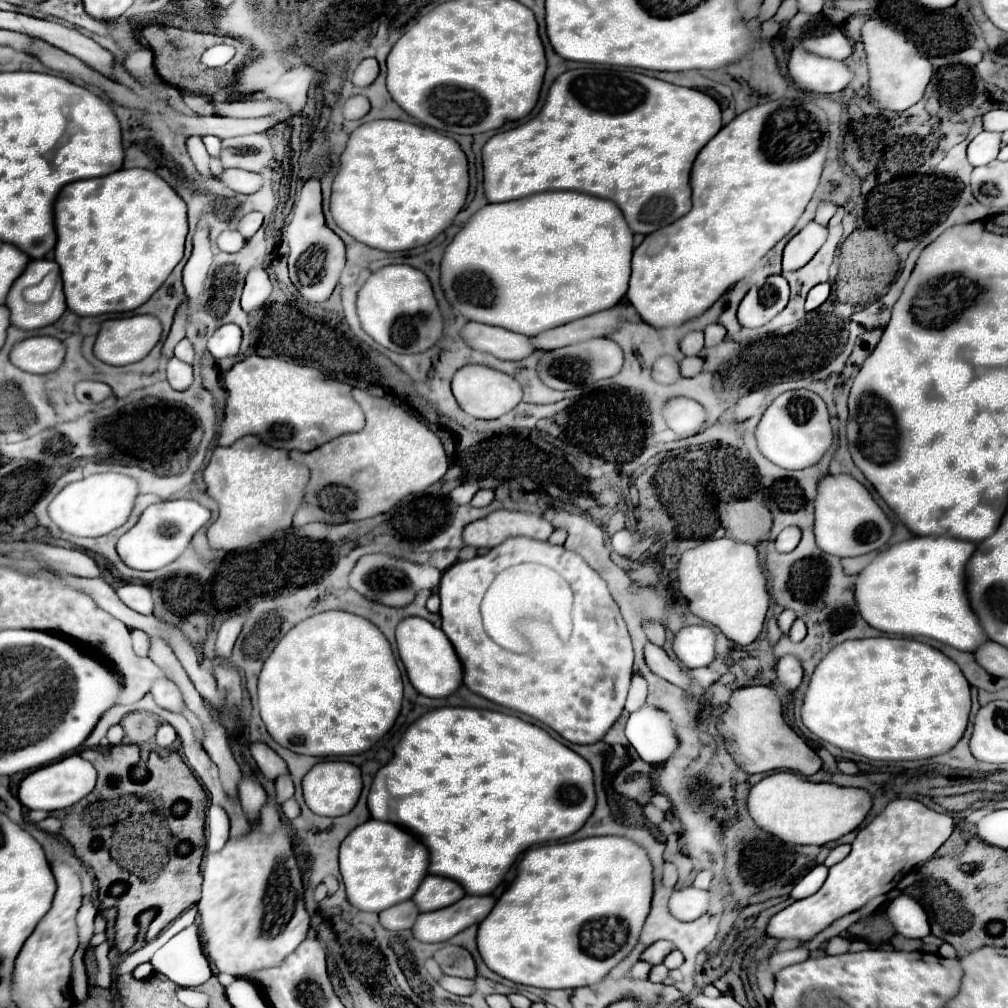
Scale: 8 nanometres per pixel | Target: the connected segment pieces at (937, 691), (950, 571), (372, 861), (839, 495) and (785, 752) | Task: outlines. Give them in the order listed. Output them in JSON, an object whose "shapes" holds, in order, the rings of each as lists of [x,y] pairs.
{"shapes":[[[[865,638],[835,646],[815,668],[801,708],[803,724],[821,740],[871,760],[923,760],[949,752],[963,736],[971,712],[971,686],[957,662],[909,638]]],[[[919,536],[891,546],[859,572],[855,600],[861,616],[881,632],[927,636],[957,650],[977,650],[989,638],[967,602],[965,570],[973,552],[973,542],[949,536]]],[[[367,820],[343,840],[339,868],[347,900],[359,910],[381,912],[399,902],[411,900],[411,894],[415,894],[419,882],[427,876],[429,850],[419,838],[395,824]]],[[[825,476],[815,498],[815,538],[817,546],[833,556],[851,558],[883,548],[893,536],[893,524],[873,500],[869,490],[853,476]]],[[[747,686],[735,690],[727,712],[717,722],[717,728],[725,736],[727,750],[733,760],[749,774],[769,770],[791,770],[803,776],[811,776],[821,770],[821,758],[785,722],[781,700],[775,688],[771,686]]]]}

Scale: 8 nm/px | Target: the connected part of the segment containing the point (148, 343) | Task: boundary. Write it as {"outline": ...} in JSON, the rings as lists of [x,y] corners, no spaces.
{"outline":[[[149,314],[147,316],[129,316],[129,318],[105,320],[101,324],[99,334],[97,334],[93,352],[105,364],[111,364],[111,366],[127,366],[127,364],[133,364],[133,362],[143,360],[153,350],[153,346],[159,342],[161,332],[163,332],[163,328],[161,328],[159,318],[149,316]]]}

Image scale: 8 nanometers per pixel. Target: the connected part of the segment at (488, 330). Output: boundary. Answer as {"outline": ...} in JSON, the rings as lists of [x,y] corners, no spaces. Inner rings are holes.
{"outline":[[[469,322],[461,330],[463,340],[481,352],[489,352],[501,360],[519,360],[527,358],[535,352],[535,346],[531,346],[531,338],[523,334],[515,334],[511,330]]]}

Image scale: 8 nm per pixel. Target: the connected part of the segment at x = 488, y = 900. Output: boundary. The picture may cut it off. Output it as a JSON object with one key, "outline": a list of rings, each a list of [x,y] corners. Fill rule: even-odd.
{"outline":[[[465,896],[443,910],[419,914],[413,924],[413,936],[419,942],[447,942],[469,926],[481,924],[493,906],[493,896]]]}

